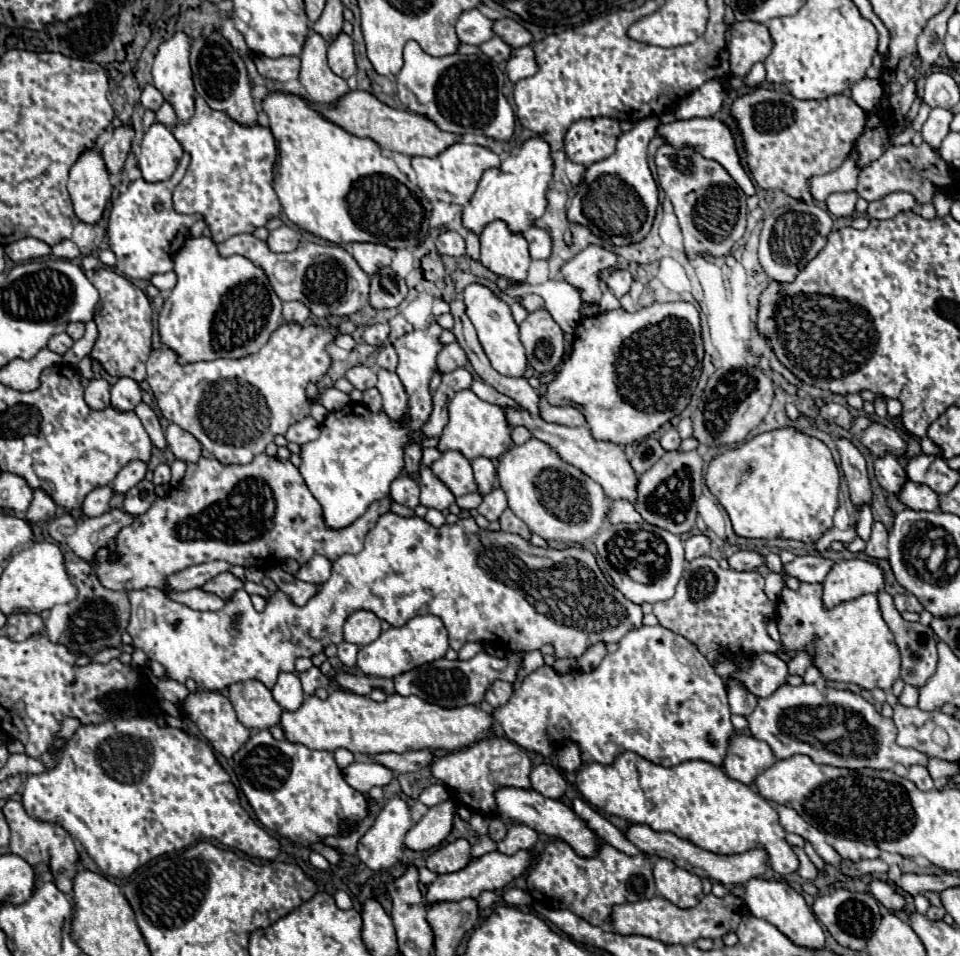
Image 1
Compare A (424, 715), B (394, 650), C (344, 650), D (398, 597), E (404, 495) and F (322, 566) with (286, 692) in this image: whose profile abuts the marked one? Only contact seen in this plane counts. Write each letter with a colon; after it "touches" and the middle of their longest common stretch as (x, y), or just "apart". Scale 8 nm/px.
A: touches (297, 708)
B: apart
C: apart
D: touches (279, 675)
E: apart
F: apart

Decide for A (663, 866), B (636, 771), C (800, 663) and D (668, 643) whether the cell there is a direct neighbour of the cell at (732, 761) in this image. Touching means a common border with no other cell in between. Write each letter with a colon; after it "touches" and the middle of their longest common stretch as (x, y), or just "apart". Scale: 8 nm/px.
A: apart
B: touches (734, 778)
C: apart
D: touches (726, 748)

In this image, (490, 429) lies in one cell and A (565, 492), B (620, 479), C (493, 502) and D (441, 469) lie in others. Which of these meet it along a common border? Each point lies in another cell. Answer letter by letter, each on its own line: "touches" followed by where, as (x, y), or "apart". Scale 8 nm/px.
A: touches (504, 453)
B: touches (505, 417)
C: apart
D: touches (458, 452)

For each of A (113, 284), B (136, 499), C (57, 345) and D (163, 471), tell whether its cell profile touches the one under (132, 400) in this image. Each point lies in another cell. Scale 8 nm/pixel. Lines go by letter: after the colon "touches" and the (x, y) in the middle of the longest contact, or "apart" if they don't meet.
A: touches (129, 378)
B: apart
C: apart
D: apart

